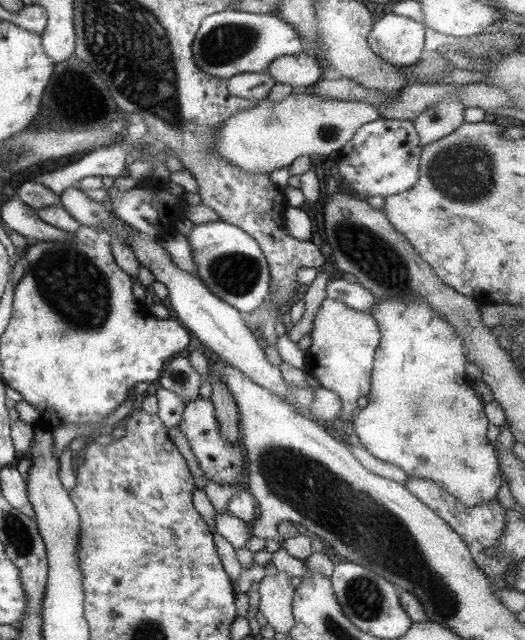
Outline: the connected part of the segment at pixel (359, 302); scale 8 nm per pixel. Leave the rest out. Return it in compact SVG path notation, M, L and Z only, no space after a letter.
M343 278L329 280L327 282L326 299L333 299L343 303L354 311L368 313L372 311L376 303L374 297L367 289L364 289L357 281L347 282Z

